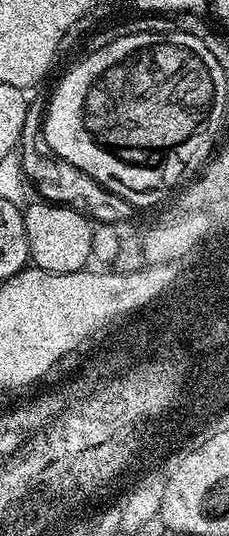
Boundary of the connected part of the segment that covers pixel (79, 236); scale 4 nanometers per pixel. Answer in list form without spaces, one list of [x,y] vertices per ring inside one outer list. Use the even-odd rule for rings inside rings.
[[[47,200],[35,201],[29,201],[22,210],[31,265],[37,270],[59,274],[85,269],[92,257],[91,228],[93,223],[78,211],[71,210],[69,206],[61,206]]]

